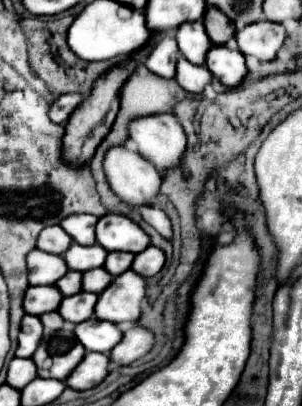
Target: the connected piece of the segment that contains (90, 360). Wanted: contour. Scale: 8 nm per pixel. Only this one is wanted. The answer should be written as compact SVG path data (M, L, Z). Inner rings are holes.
M87 352L85 358L81 360L81 364L67 378L67 384L75 390L89 390L89 388L97 386L99 382L103 382L107 374L109 374L107 354Z

